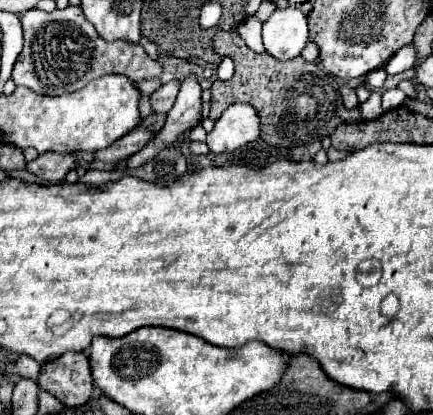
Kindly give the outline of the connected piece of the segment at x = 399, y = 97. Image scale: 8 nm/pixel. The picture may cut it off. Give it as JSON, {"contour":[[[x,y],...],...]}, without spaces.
{"contour":[[[391,88],[391,90],[385,90],[383,92],[383,110],[391,110],[395,106],[401,106],[405,100],[405,94],[397,88]]]}

